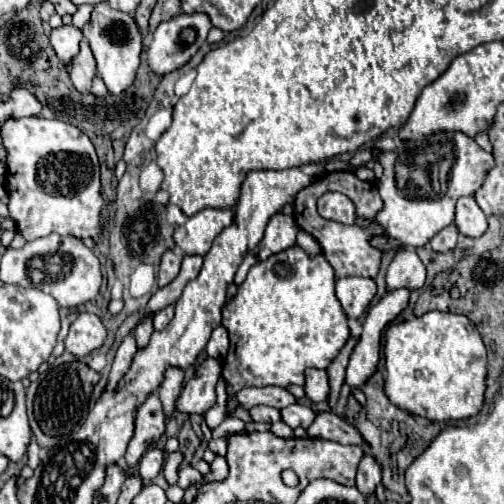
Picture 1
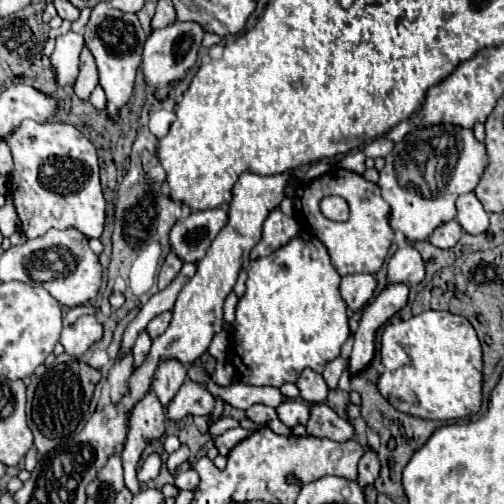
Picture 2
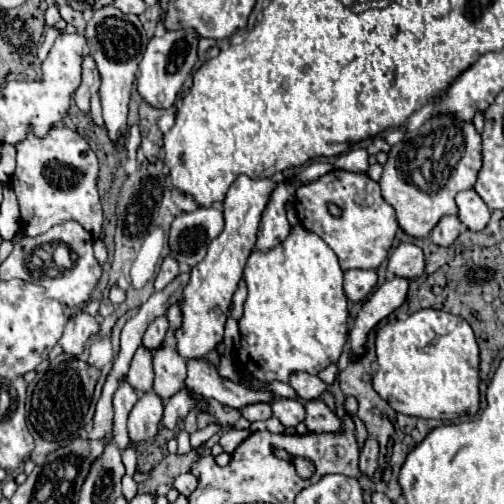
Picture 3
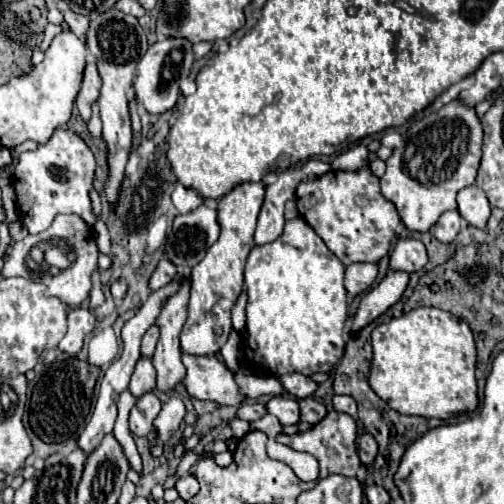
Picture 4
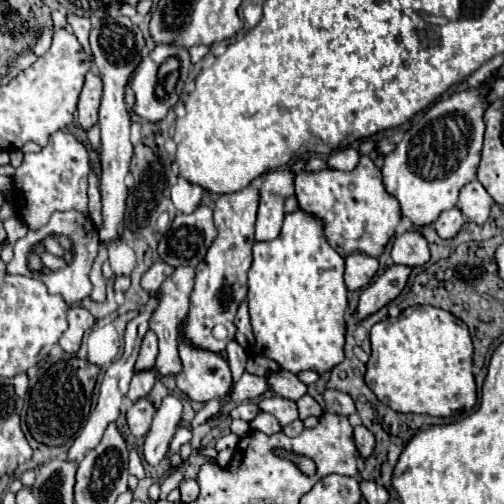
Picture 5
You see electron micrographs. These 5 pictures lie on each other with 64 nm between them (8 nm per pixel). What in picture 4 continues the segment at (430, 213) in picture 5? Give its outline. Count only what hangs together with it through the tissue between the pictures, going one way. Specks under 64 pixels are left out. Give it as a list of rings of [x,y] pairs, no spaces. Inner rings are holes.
[[[460,100],[418,118],[418,126],[412,124],[408,128],[404,142],[386,160],[386,174],[380,180],[384,198],[396,206],[408,230],[428,232],[444,212],[456,210],[456,194],[476,182],[480,146],[482,126],[474,108],[464,106]]]

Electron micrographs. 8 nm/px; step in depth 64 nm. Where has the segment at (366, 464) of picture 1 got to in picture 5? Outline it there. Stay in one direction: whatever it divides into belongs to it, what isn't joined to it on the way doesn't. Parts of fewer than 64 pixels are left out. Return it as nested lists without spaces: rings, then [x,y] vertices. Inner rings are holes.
[[[356,426],[356,428],[354,428],[354,442],[356,442],[356,448],[358,448],[358,452],[360,452],[360,456],[362,456],[364,460],[372,456],[376,442],[374,442],[374,434],[372,434],[368,428]]]

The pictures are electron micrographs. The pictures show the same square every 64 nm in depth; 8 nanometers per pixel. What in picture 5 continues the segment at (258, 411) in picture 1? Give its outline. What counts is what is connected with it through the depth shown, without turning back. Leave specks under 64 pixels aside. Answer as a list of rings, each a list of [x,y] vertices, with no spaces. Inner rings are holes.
[[[244,402],[240,406],[236,406],[232,410],[232,418],[240,418],[240,420],[246,420],[246,422],[252,422],[256,416],[260,414],[260,406],[256,402]]]

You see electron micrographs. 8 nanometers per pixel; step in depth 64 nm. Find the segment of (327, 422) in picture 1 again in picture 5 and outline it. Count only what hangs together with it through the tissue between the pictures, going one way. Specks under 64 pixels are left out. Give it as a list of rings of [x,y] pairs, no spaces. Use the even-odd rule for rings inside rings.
[[[308,394],[302,396],[300,400],[296,400],[296,404],[298,404],[298,410],[300,410],[300,420],[306,420],[310,416],[316,416],[316,418],[322,416],[322,406]]]

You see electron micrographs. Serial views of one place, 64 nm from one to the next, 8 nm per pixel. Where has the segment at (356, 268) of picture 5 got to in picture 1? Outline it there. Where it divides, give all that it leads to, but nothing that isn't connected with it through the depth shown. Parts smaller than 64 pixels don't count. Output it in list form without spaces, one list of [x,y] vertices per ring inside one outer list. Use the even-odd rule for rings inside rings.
[[[350,276],[336,280],[336,298],[340,300],[348,318],[360,318],[368,310],[374,296],[376,284],[372,278]]]

